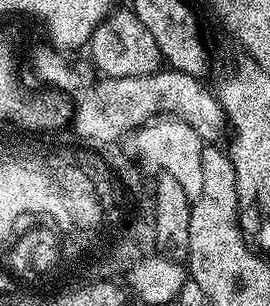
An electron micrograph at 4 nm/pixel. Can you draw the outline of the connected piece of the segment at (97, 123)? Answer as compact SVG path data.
M159 70L147 76L107 76L90 85L77 97L73 105L73 135L82 140L95 140L98 144L121 141L142 125L158 117L178 117L196 130L204 142L218 142L222 131L227 131L226 115L217 95L202 85L203 81L192 74L173 70Z

